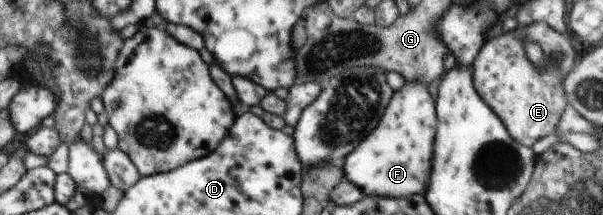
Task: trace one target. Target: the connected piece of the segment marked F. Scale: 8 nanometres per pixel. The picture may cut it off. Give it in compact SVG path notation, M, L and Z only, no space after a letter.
M410 80L402 89L395 91L378 125L359 143L350 155L342 161L344 177L359 187L366 196L383 198L409 198L411 195L425 195L433 169L434 142L437 113L428 88L420 81Z

